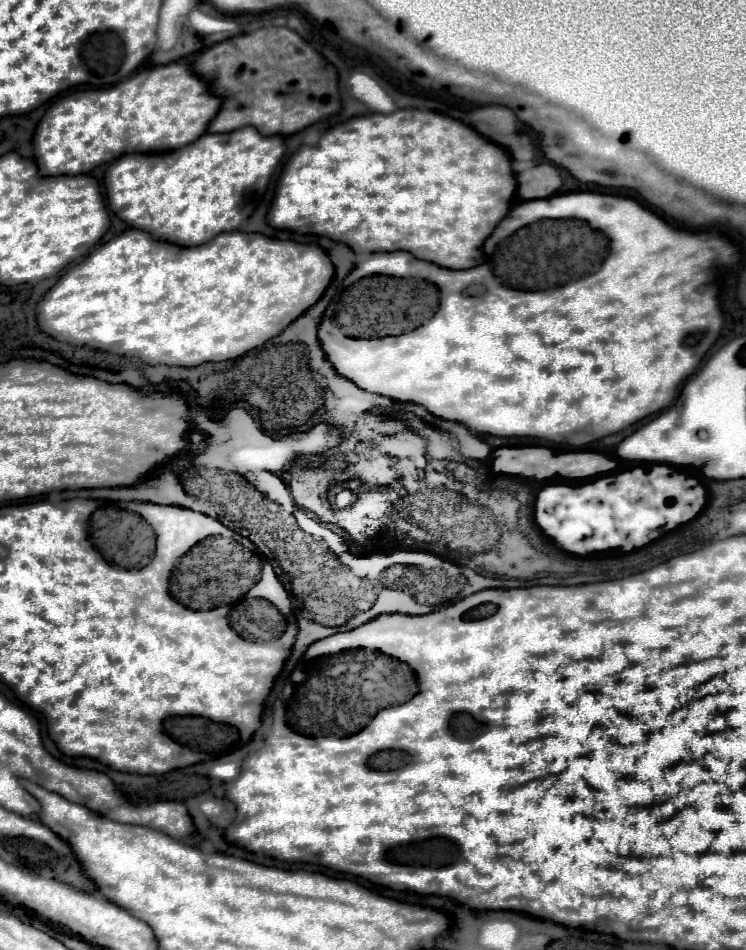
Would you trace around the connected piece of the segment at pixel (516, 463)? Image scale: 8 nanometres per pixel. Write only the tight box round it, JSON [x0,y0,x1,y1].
[490,446,618,480]

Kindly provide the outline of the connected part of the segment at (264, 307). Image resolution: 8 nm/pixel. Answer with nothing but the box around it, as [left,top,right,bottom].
[38,230,334,366]

